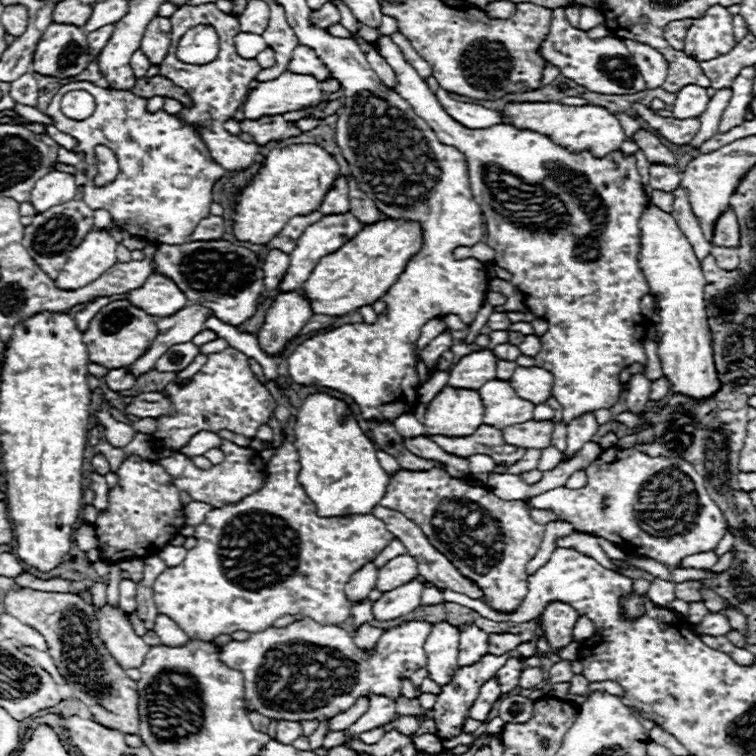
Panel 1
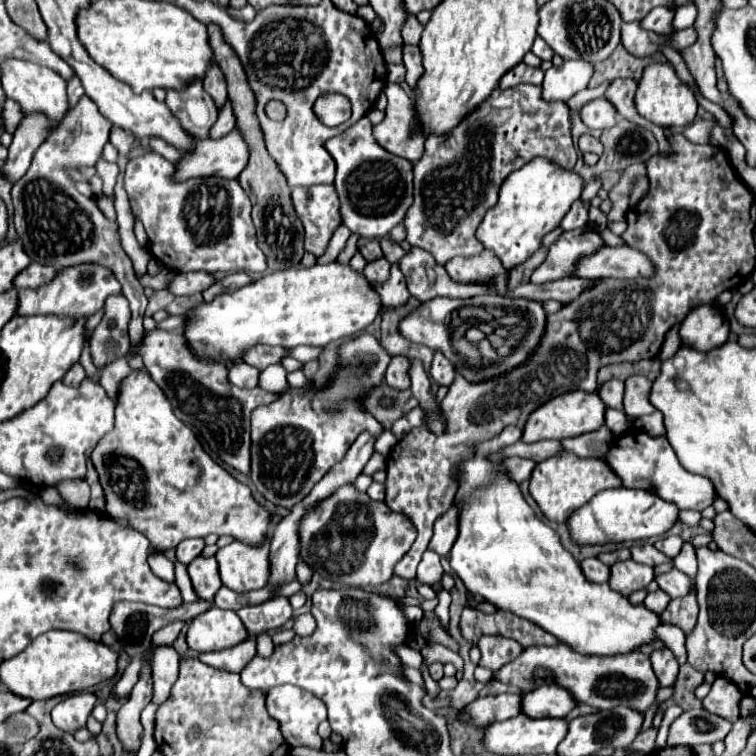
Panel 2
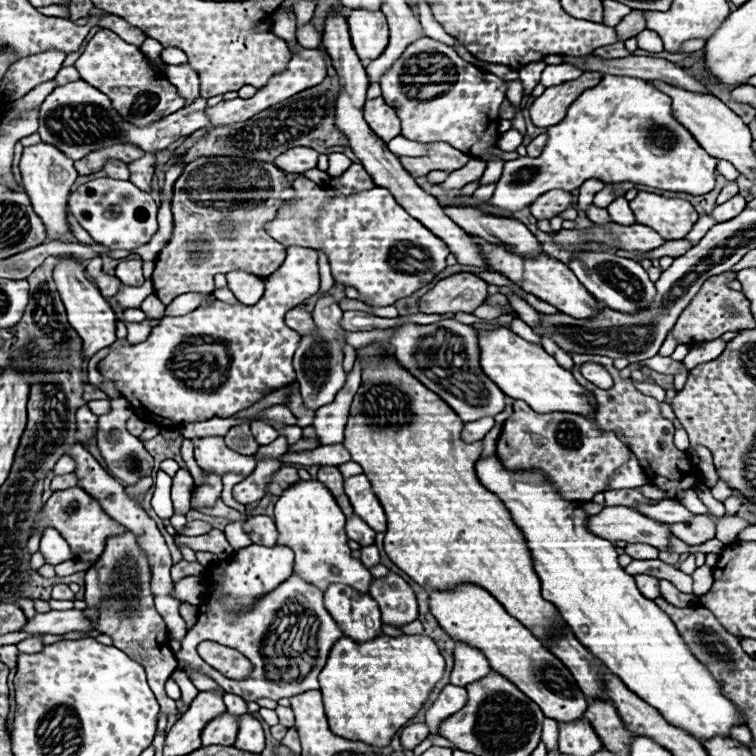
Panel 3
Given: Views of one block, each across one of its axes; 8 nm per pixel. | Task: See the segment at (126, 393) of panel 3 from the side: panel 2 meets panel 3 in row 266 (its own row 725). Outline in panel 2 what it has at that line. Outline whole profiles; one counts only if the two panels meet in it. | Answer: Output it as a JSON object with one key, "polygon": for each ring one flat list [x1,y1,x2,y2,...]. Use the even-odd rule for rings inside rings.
{"polygon":[[274,686,266,692,266,708,270,718,276,718,280,724,280,732,290,746,310,746,322,748,322,738,318,736,318,724,326,720,326,706,322,700,306,690,298,690,298,686]]}

